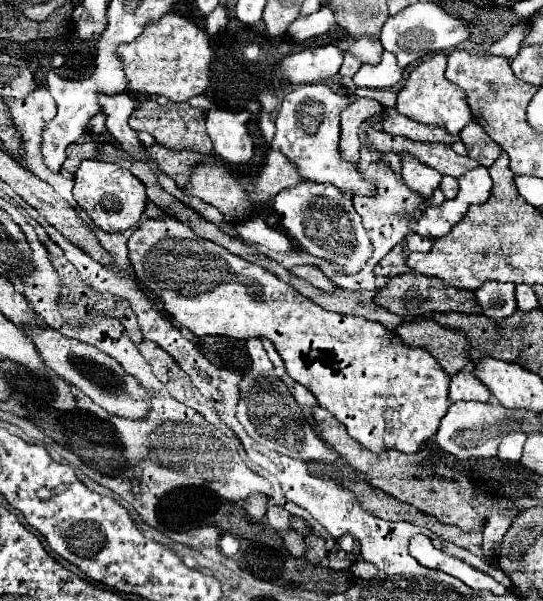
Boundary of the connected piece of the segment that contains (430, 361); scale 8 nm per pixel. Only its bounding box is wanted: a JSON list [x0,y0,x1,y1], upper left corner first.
[128,215,450,453]

